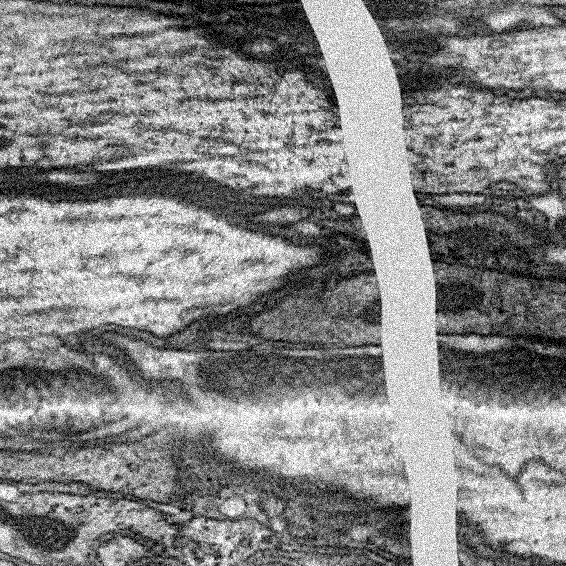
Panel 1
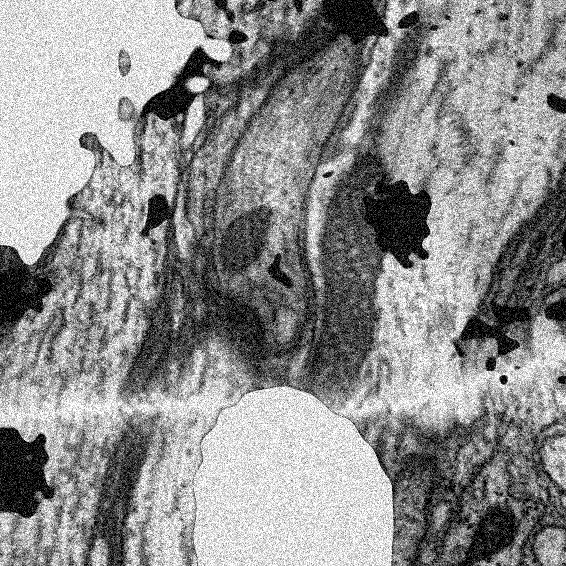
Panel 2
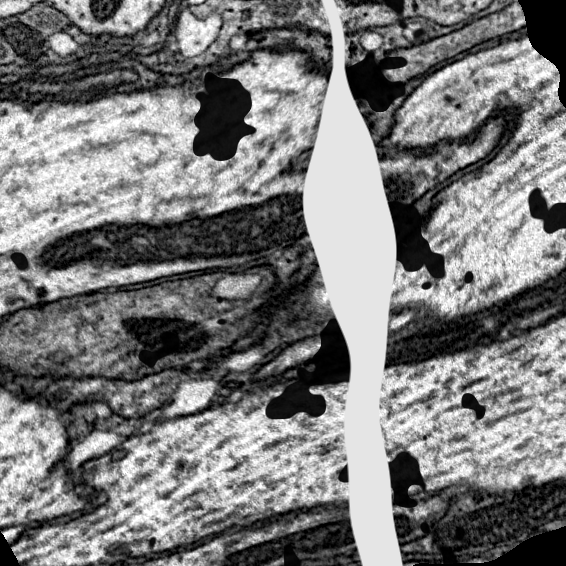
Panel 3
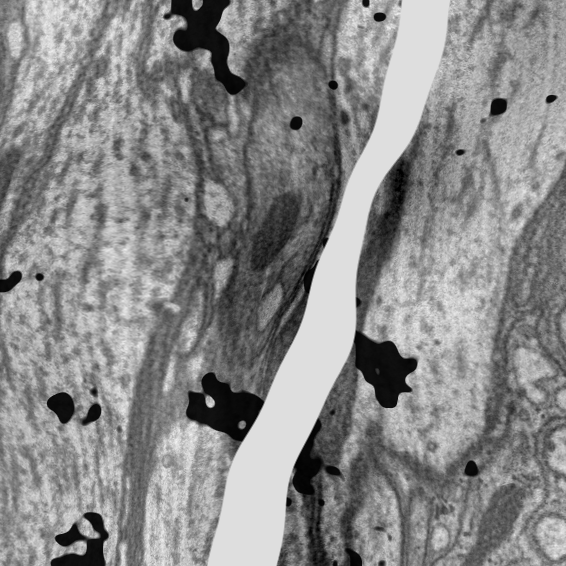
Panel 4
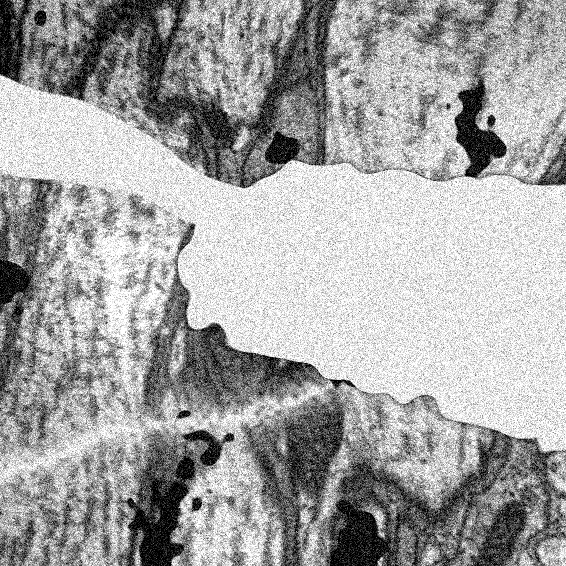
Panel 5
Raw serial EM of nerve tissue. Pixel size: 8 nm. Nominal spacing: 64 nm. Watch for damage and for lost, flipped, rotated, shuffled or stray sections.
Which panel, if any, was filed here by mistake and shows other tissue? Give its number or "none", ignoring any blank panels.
none

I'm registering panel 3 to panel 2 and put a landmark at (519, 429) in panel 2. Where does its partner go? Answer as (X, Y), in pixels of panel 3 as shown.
(255, 19)

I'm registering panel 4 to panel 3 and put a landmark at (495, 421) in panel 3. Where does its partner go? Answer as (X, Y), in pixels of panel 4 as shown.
(54, 422)

